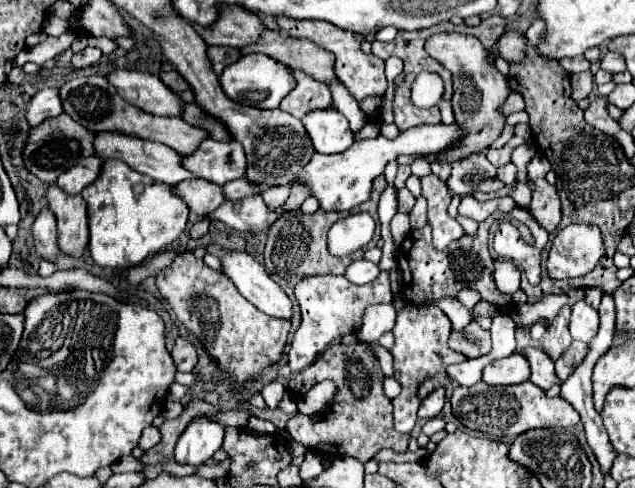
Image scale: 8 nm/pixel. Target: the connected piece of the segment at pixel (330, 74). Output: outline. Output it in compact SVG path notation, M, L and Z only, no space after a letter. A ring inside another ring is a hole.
M275 30L263 32L259 42L251 44L249 48L243 48L241 52L243 54L263 52L263 54L267 54L267 56L271 56L291 68L299 68L301 72L305 72L313 80L319 80L327 86L337 82L331 52L319 48L311 40L285 36L281 30L279 32L275 32Z

